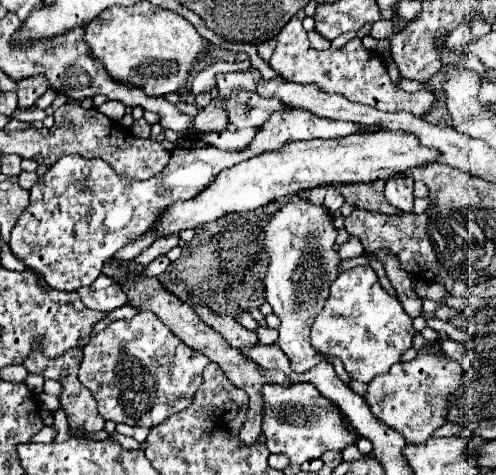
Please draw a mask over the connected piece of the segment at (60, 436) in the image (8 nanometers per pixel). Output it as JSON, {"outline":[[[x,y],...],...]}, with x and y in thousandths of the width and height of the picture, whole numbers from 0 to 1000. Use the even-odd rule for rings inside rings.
{"outline":[[[117,861],[109,867],[109,893],[113,901],[115,916],[109,928],[129,931],[143,920],[137,884],[127,861]]]}

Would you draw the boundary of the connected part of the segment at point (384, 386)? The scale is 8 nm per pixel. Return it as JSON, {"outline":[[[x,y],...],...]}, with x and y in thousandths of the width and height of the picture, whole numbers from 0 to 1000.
{"outline":[[[863,720],[843,749],[827,762],[806,762],[786,775],[786,783],[758,792],[738,817],[738,851],[750,872],[806,909],[823,935],[859,935],[879,901],[899,893],[907,863],[907,829],[915,829],[931,808],[931,771],[899,745],[883,745],[879,728]]]}

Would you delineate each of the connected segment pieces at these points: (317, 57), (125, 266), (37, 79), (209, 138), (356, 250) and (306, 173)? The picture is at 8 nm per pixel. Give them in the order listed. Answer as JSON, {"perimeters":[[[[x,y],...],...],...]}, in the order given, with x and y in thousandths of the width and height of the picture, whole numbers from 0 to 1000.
{"perimeters":[[[[597,34],[560,72],[560,97],[540,135],[556,156],[573,160],[577,168],[629,173],[653,194],[685,198],[710,215],[726,215],[726,219],[750,223],[770,236],[827,236],[835,244],[855,244],[883,219],[879,202],[859,189],[823,198],[823,194],[798,185],[782,168],[782,152],[778,152],[770,122],[758,109],[742,109],[730,97],[726,80],[706,84],[685,105],[649,105],[649,109],[633,105],[621,88],[617,63],[609,59],[609,42],[601,42]]],[[[222,547],[210,556],[210,568],[206,577],[214,577],[218,585],[226,585],[230,594],[238,594],[246,602],[246,611],[258,619],[258,640],[270,640],[278,644],[282,653],[302,653],[310,657],[371,724],[379,724],[383,733],[415,745],[427,762],[435,762],[452,787],[460,792],[460,800],[488,817],[504,846],[500,846],[500,872],[496,872],[496,888],[488,893],[484,901],[484,931],[488,935],[512,935],[520,926],[520,914],[524,914],[524,893],[528,893],[528,846],[524,846],[524,821],[528,821],[528,808],[536,804],[560,804],[560,808],[585,808],[581,792],[573,792],[569,783],[556,783],[556,779],[532,779],[524,775],[520,766],[504,762],[500,754],[492,754],[476,733],[468,733],[440,699],[431,699],[423,686],[415,686],[399,665],[395,657],[387,653],[383,640],[367,636],[359,623],[351,623],[343,611],[335,611],[327,602],[327,594],[319,585],[306,585],[306,581],[286,581],[286,556],[270,552],[270,547]]],[[[65,160],[36,173],[36,227],[60,227],[97,189],[97,168],[89,160]]],[[[492,269],[492,274],[452,274],[448,282],[415,282],[407,286],[407,295],[415,295],[419,303],[444,312],[444,316],[488,316],[504,303],[504,295],[516,286],[520,269]]],[[[706,501],[698,514],[690,514],[690,518],[681,522],[681,531],[685,531],[685,543],[690,543],[690,547],[706,547],[706,543],[730,539],[730,535],[734,535],[734,522],[730,522],[730,514],[726,514],[718,501]]],[[[762,274],[750,282],[710,282],[673,295],[621,295],[585,299],[552,320],[532,320],[496,341],[484,341],[456,362],[444,362],[419,396],[383,421],[351,425],[323,451],[323,497],[363,488],[371,480],[391,480],[411,467],[427,467],[460,446],[516,442],[556,417],[585,413],[605,400],[625,400],[633,392],[661,387],[710,387],[710,383],[754,383],[806,371],[827,354],[883,341],[883,320],[859,312],[843,299],[835,282]]]]}

